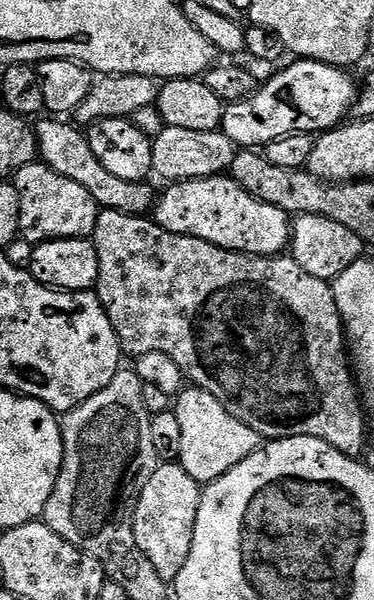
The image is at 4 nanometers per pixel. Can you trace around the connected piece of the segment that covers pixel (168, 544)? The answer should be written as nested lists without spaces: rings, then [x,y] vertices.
[[[163,463],[153,471],[135,501],[135,512],[131,514],[135,542],[145,559],[153,563],[153,571],[165,582],[174,583],[177,575],[181,575],[181,567],[185,567],[185,559],[189,559],[200,492],[200,482],[195,481],[183,465]]]

